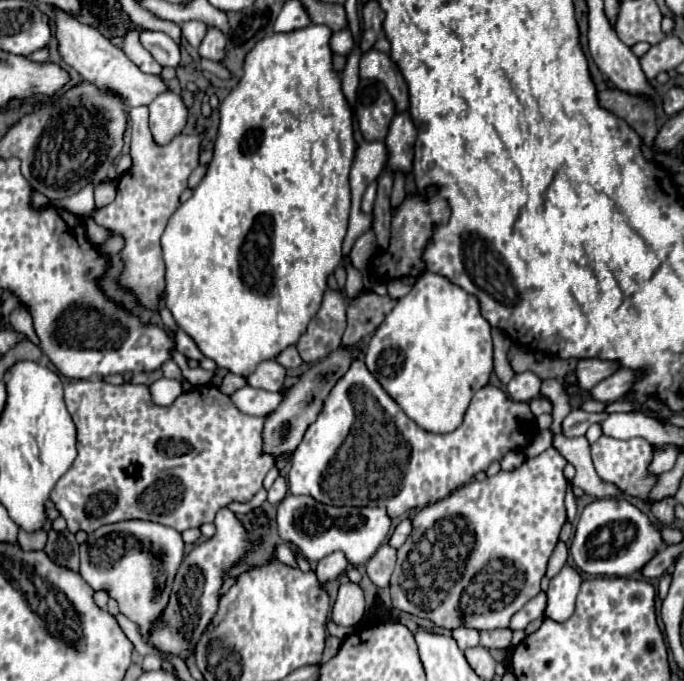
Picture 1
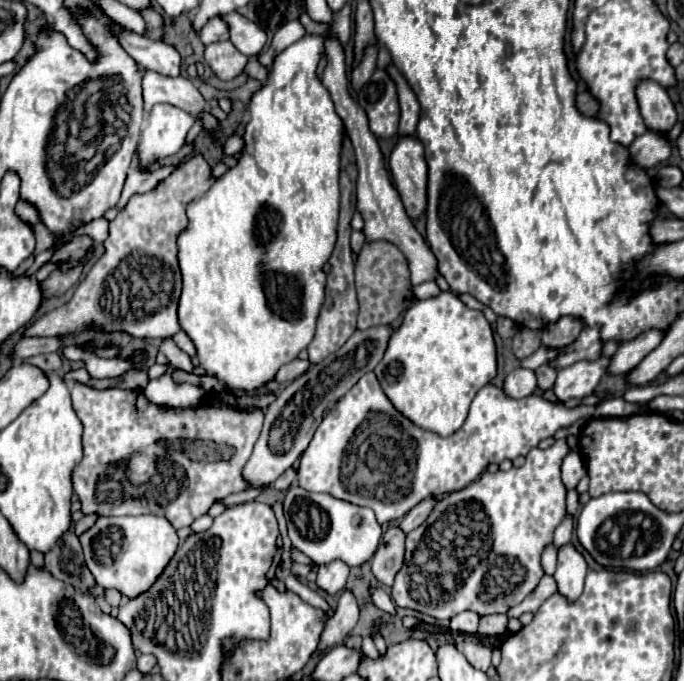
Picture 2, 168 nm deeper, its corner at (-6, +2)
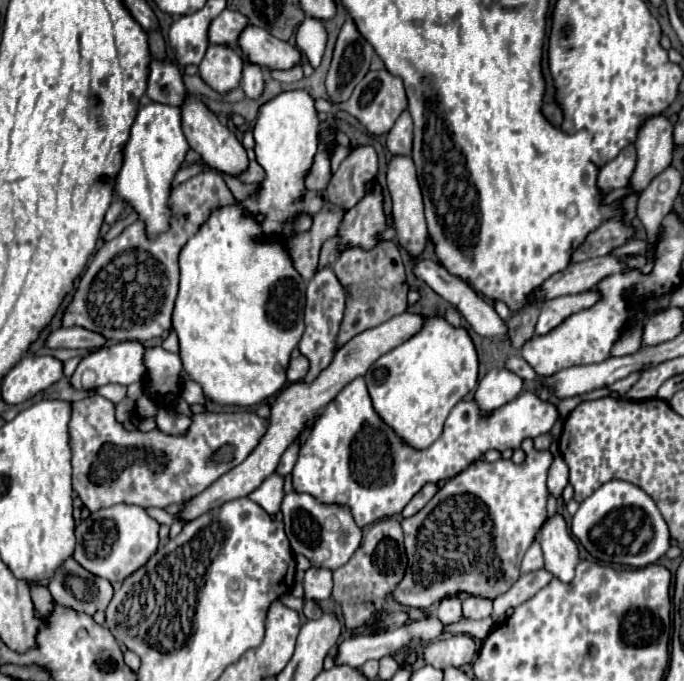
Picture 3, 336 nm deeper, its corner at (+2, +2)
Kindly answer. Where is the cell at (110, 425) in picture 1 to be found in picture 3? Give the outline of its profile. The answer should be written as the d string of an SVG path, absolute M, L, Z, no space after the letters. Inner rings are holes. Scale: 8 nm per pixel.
M93 395L73 403L73 419L69 421L69 445L71 445L71 465L73 465L73 489L89 511L99 511L117 503L129 503L139 507L161 507L171 503L181 503L199 495L221 475L243 463L249 453L265 435L269 421L261 419L255 411L235 411L235 413L199 413L183 437L163 435L153 429L149 433L125 431L121 423L115 421L115 407L105 397Z

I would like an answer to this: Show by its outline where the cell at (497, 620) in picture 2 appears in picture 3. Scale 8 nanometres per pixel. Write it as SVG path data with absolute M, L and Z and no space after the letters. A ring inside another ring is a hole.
M471 597L471 599L463 601L463 615L467 619L485 619L485 617L491 617L491 613L493 613L493 601L491 599Z

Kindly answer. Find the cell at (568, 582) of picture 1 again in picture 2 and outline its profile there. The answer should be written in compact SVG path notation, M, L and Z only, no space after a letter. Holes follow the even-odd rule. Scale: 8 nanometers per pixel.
M565 545L559 549L559 559L557 559L557 571L555 571L555 581L559 587L559 593L567 601L577 601L579 595L583 593L583 583L587 575L587 563L583 555L573 547Z

